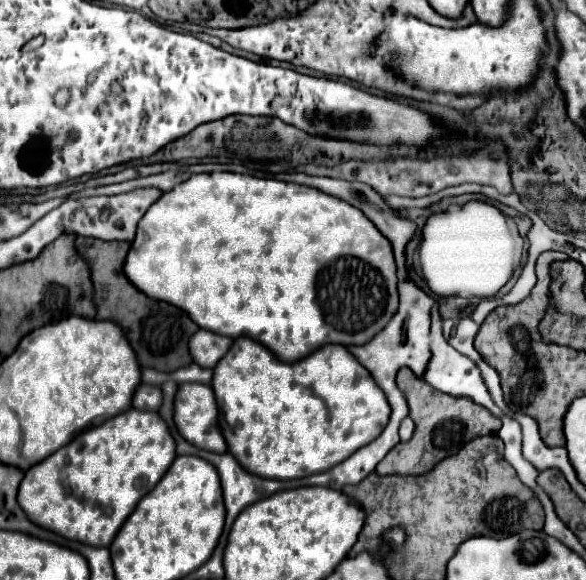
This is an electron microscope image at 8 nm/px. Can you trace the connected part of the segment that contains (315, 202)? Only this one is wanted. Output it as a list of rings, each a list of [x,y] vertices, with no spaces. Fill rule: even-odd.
[[[211,172],[211,174],[193,174],[189,180],[177,184],[173,190],[165,192],[141,218],[137,226],[137,236],[131,242],[131,248],[123,262],[123,272],[127,280],[145,296],[169,302],[177,306],[179,310],[187,312],[189,318],[199,326],[207,328],[209,332],[217,332],[221,336],[237,338],[237,336],[249,336],[255,342],[261,342],[269,352],[273,352],[281,362],[297,362],[311,354],[313,350],[321,348],[323,344],[365,344],[369,342],[377,332],[381,332],[391,316],[397,310],[397,266],[393,260],[393,252],[389,246],[389,240],[381,232],[369,224],[365,214],[357,210],[355,206],[347,206],[347,202],[341,202],[339,198],[333,198],[329,194],[321,194],[319,190],[297,186],[291,182],[279,182],[271,178],[253,178],[247,174],[233,174],[233,172]],[[319,274],[329,274],[329,322],[323,316],[319,298],[317,298],[317,278]]]

